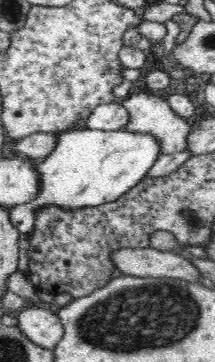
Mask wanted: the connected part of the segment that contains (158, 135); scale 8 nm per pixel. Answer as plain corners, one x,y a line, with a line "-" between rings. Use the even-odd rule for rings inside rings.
140,89
140,94
132,94
122,104
124,104
123,107
127,112
127,123
123,125
124,130
151,136
157,142
157,146
160,147
160,154
174,154
175,152
186,151
186,138
195,126
192,121
176,114
168,101
156,95
144,94
144,89

